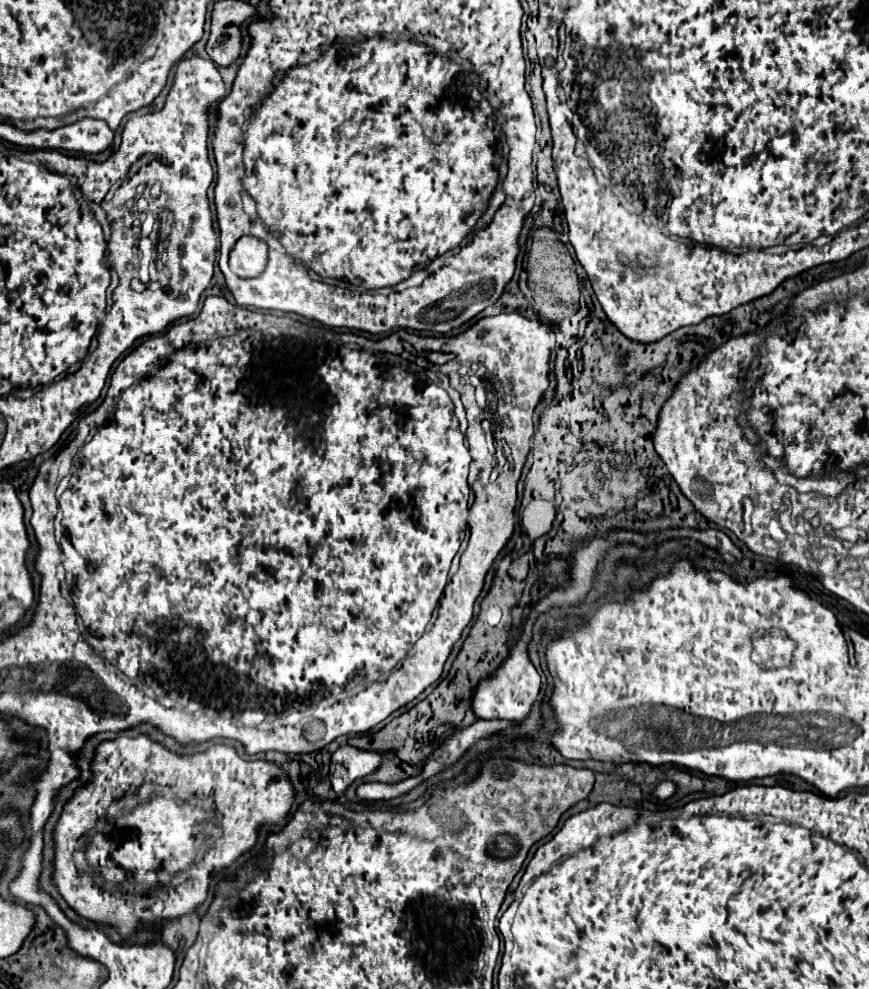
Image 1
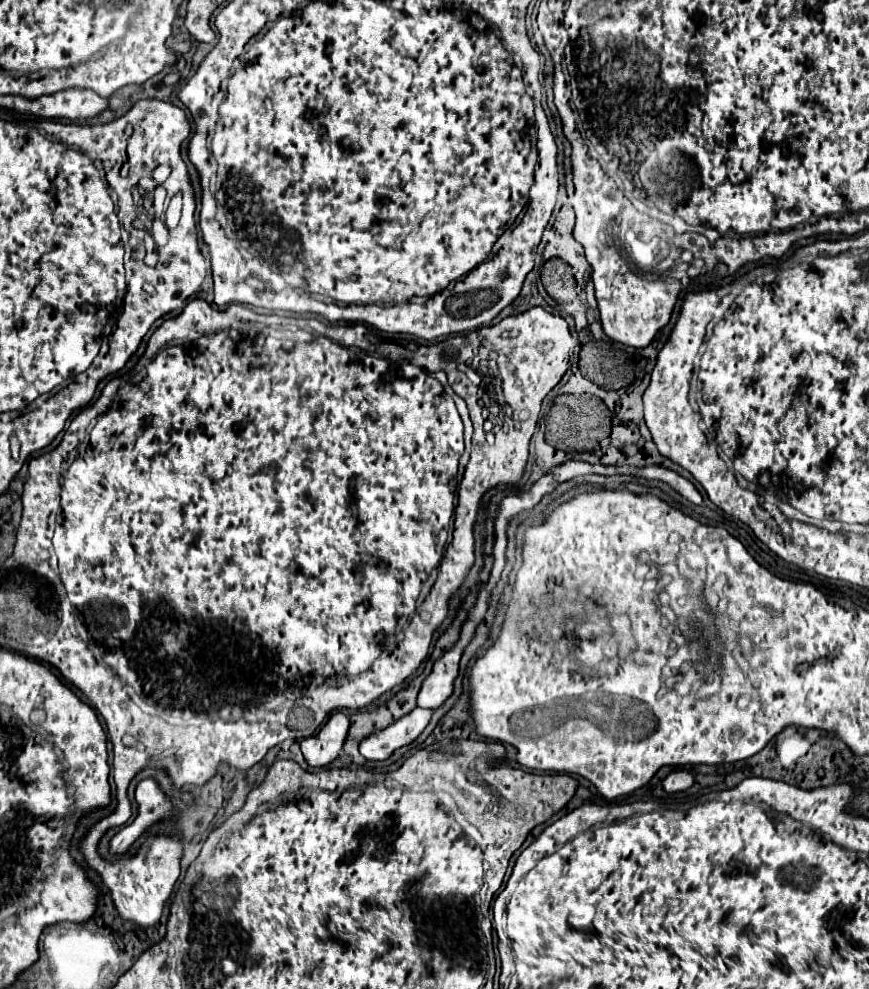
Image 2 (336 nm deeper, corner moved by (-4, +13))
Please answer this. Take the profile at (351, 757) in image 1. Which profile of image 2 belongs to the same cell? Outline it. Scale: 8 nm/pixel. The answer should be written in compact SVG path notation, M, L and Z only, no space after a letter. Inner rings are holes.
M342 711L332 713L316 735L302 739L300 747L302 747L306 763L312 767L330 765L338 757L338 753L344 745L348 727L350 727L350 721Z

